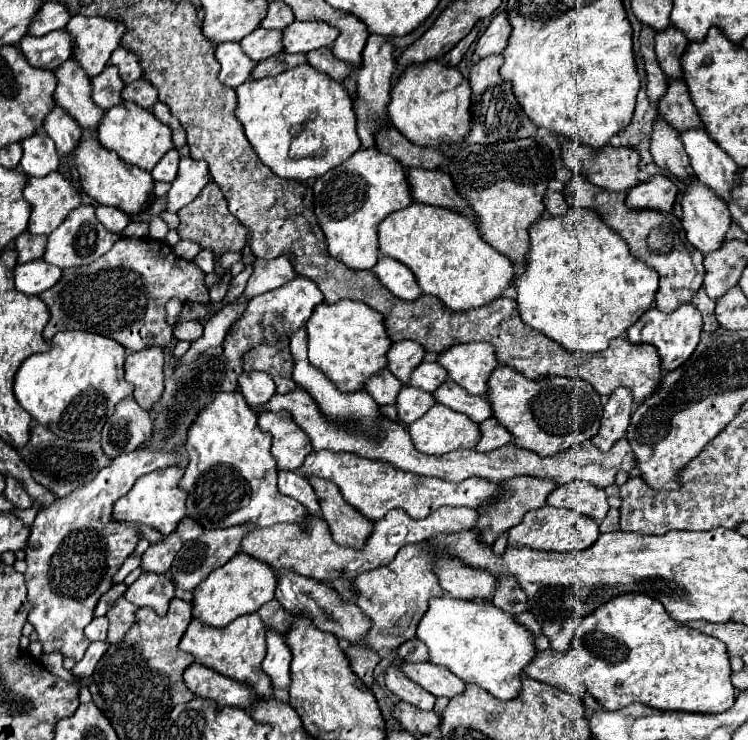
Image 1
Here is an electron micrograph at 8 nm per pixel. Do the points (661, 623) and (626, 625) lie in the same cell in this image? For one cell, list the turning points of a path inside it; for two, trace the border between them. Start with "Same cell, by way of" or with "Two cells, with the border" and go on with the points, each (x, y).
Same cell, by way of (652, 632)

